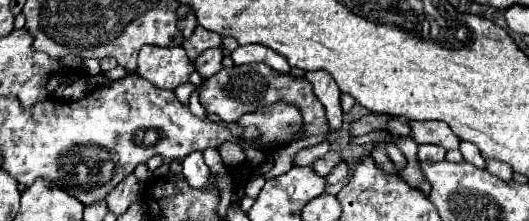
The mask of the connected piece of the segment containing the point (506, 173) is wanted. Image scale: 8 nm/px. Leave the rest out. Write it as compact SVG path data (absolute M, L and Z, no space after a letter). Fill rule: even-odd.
M487 161L487 171L491 171L495 177L503 179L503 181L511 181L513 179L513 169L509 167L509 163L503 161Z

